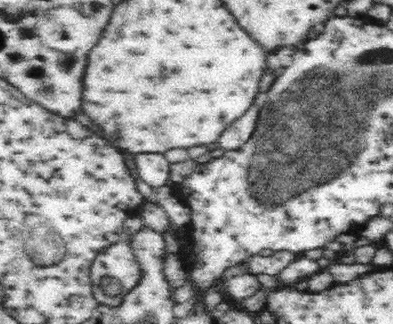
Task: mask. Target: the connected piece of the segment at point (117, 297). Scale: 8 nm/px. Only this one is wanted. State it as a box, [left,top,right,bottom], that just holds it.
[90,241,141,308]

